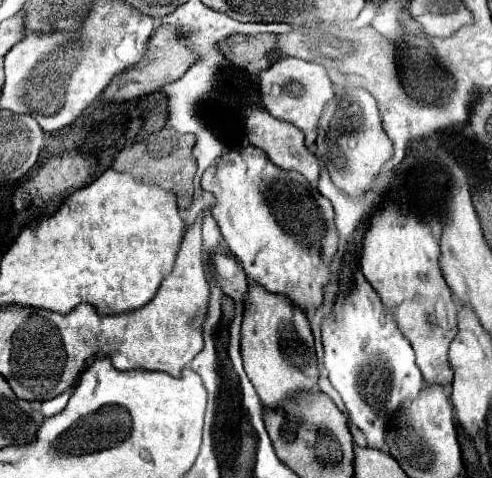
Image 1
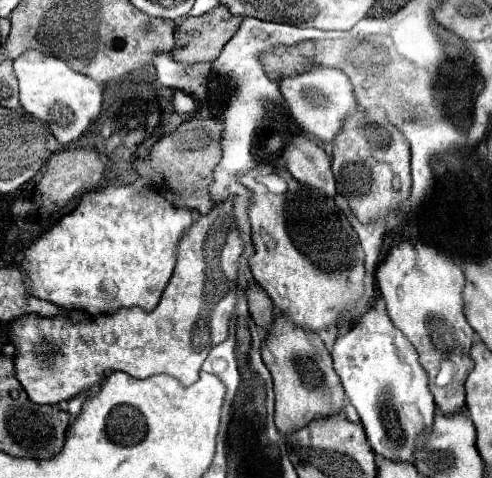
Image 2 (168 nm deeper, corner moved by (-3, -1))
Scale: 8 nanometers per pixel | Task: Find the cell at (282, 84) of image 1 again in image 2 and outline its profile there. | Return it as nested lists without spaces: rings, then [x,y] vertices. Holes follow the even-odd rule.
[[[312,66],[302,74],[282,78],[278,84],[294,122],[322,142],[332,142],[342,126],[342,120],[356,110],[356,98],[352,102],[352,84],[348,76],[336,68]]]

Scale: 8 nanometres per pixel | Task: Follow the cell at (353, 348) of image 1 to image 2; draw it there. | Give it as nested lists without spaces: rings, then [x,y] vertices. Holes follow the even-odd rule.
[[[376,296],[374,306],[350,332],[336,338],[332,360],[346,396],[360,416],[372,450],[388,460],[414,462],[416,436],[432,426],[436,404],[428,388],[428,374],[418,362],[418,352],[390,322],[382,296]]]

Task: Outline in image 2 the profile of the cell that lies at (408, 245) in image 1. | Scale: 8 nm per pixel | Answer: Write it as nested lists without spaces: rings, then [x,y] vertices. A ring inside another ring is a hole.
[[[402,240],[400,244],[390,246],[386,258],[378,264],[376,284],[386,302],[392,324],[412,342],[420,354],[420,364],[430,376],[430,392],[436,406],[444,414],[460,412],[464,406],[464,390],[456,388],[454,384],[436,386],[436,376],[440,372],[442,360],[456,362],[456,366],[464,362],[468,348],[474,342],[474,332],[464,318],[462,268],[452,262],[450,256],[438,252],[428,244]]]

